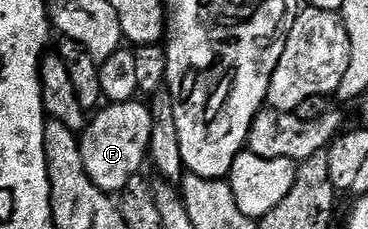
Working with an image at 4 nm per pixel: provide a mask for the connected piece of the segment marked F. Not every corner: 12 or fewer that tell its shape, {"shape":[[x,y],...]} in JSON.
{"shape":[[107,103],[80,136],[88,178],[121,192],[147,163],[152,114]]}

